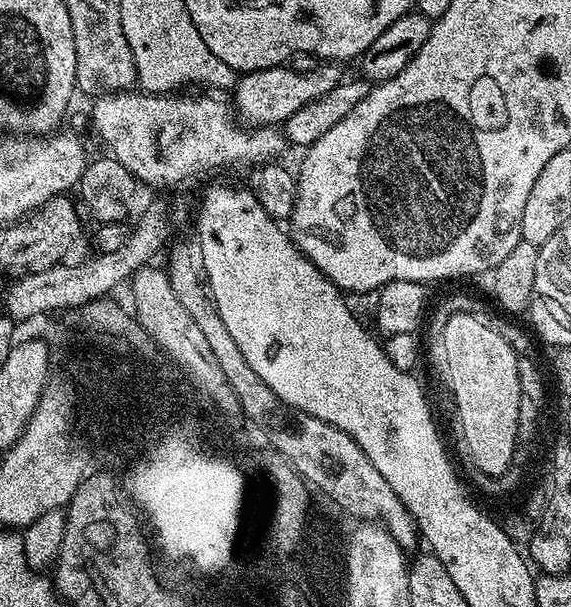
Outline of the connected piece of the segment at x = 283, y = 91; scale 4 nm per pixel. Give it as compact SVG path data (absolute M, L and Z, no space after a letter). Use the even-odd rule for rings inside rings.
M320 63L308 73L299 73L290 67L277 67L256 69L253 73L243 74L234 89L235 112L239 120L248 127L279 126L288 121L299 108L306 107L338 85L342 81L340 69L341 66L336 63Z

